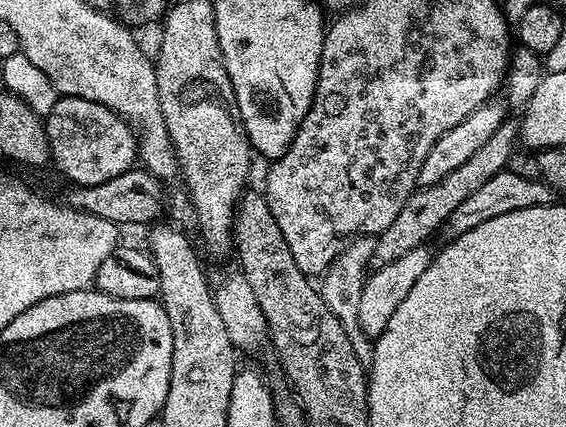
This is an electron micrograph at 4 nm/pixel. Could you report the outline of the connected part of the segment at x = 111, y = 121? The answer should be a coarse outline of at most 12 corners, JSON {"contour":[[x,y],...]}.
{"contour":[[59,96],[44,117],[71,186],[135,168],[138,138],[100,103]]}

